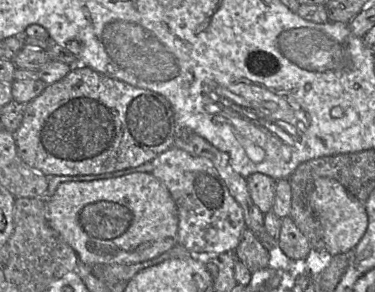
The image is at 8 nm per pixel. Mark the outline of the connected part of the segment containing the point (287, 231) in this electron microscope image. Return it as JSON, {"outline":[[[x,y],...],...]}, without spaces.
{"outline":[[[291,216],[281,218],[279,249],[291,260],[302,263],[309,256],[312,247],[295,224]]]}

